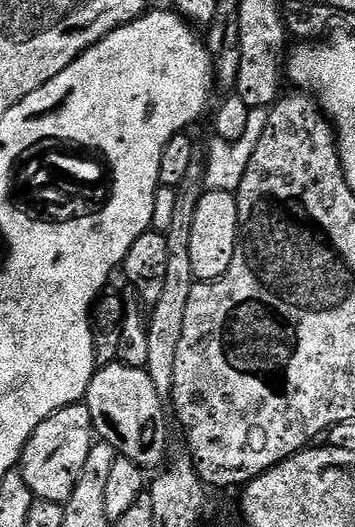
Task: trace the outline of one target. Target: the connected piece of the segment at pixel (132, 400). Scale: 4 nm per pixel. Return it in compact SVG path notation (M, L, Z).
M118 362L98 367L87 387L85 403L90 412L92 429L104 443L111 444L119 456L129 458L149 472L164 465L163 443L167 440L168 429L159 421L159 411L165 407L165 402L157 394L146 369Z

